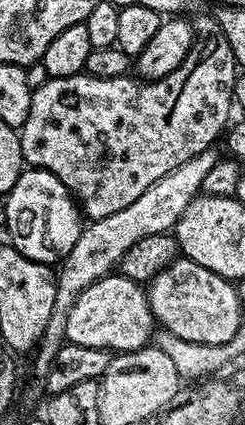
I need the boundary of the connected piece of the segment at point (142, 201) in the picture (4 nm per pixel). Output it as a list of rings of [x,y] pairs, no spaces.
[[[214,146],[208,147],[198,155],[192,156],[190,160],[186,160],[185,164],[180,164],[178,168],[168,172],[166,176],[162,176],[161,180],[155,181],[142,196],[138,196],[138,200],[134,200],[129,208],[124,208],[111,216],[93,219],[81,229],[77,243],[61,261],[59,267],[61,270],[56,274],[53,311],[37,342],[34,354],[36,357],[34,372],[38,378],[48,374],[58,350],[67,341],[65,336],[67,317],[74,306],[74,301],[90,284],[96,283],[98,279],[111,273],[138,240],[142,240],[144,236],[167,233],[175,227],[182,212],[186,210],[193,198],[201,193],[203,177],[217,163],[220,152],[216,149],[217,147]]]

